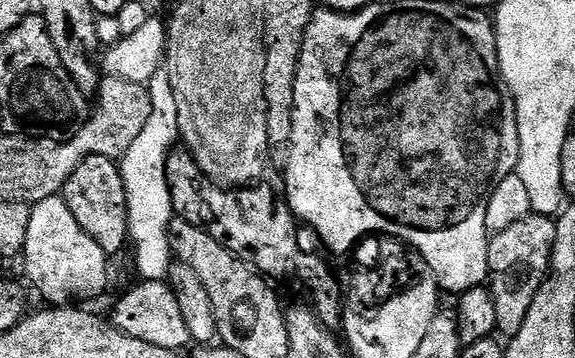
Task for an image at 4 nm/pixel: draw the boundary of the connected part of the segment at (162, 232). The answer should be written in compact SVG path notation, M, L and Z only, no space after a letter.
M164 71L156 73L148 83L151 115L147 127L139 131L139 139L120 158L119 164L129 212L128 244L133 245L133 261L137 264L137 277L143 281L165 281L169 274L171 254L169 251L169 225L175 220L173 200L165 178L165 164L171 150L178 144L177 112L175 95L171 91L169 75Z

